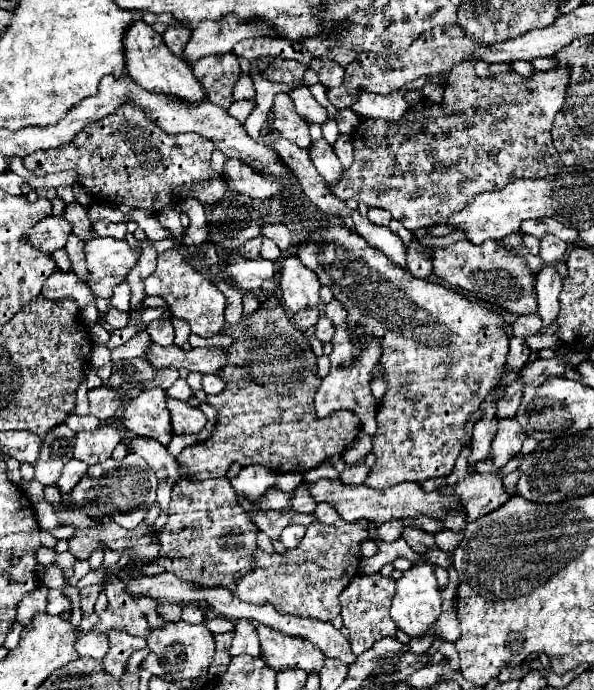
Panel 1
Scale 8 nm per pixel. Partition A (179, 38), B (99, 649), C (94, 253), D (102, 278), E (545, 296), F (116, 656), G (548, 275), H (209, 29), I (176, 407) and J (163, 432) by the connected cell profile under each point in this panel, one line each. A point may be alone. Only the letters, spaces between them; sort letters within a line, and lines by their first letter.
A
B
C D
E G
F
H
I
J

